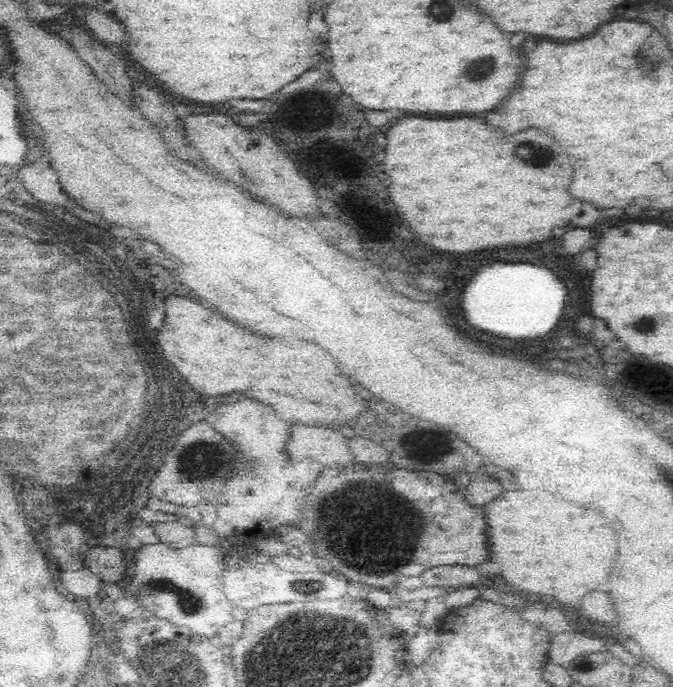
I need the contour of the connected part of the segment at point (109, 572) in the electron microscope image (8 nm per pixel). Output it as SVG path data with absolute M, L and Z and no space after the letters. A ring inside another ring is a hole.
M91 548L84 554L83 563L90 572L99 573L104 581L116 582L126 574L126 562L120 548Z

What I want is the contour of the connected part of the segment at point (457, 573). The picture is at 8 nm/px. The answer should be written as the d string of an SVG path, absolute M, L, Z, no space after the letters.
M442 565L429 568L424 574L421 574L420 578L422 578L424 586L453 590L474 585L474 582L478 582L480 574L474 568L460 565Z

